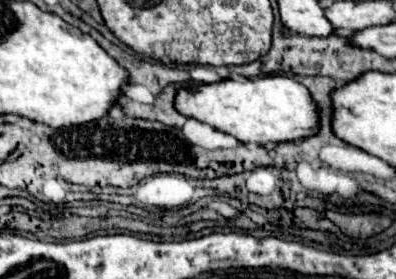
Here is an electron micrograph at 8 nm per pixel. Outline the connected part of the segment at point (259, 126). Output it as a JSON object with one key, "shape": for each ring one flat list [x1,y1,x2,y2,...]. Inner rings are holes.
{"shape":[[271,74,247,80,219,80,213,84,181,86,173,98,175,110,241,142,297,142,317,132,317,114,305,86,289,76]]}

